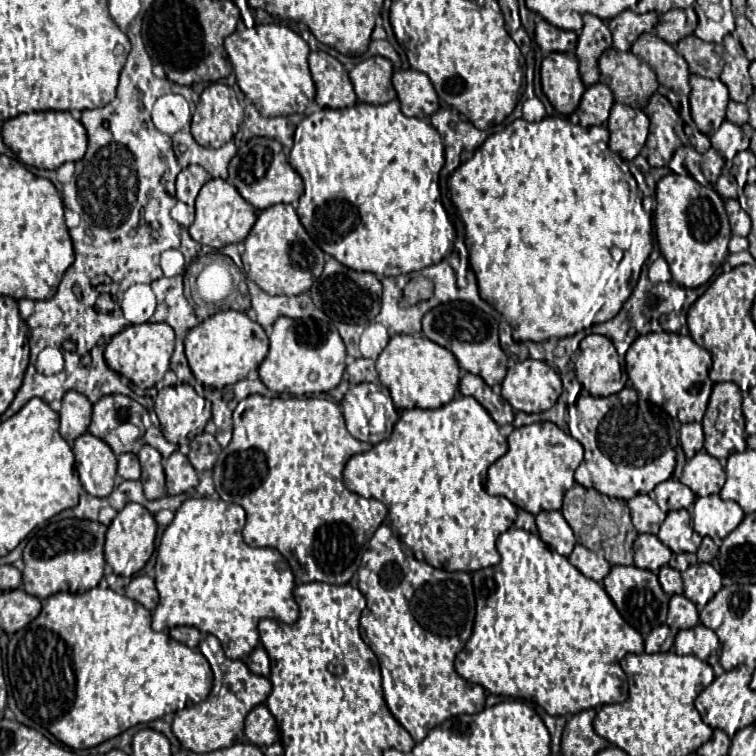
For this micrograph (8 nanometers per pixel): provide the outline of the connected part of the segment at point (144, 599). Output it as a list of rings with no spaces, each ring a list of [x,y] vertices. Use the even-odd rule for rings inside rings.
[[[140,574],[140,576],[134,576],[132,582],[126,586],[126,596],[140,602],[146,610],[154,610],[156,604],[158,604],[158,590],[156,590],[156,584],[150,576],[146,574]]]

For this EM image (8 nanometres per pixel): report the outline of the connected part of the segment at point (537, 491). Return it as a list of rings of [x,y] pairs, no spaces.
[[[552,422],[514,428],[508,436],[508,452],[488,468],[486,490],[492,496],[506,496],[512,504],[534,516],[542,510],[560,510],[564,492],[576,484],[574,470],[583,459],[582,444]]]

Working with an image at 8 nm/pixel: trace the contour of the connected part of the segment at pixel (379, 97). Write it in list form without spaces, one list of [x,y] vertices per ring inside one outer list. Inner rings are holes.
[[[372,56],[362,60],[350,70],[350,80],[354,84],[360,102],[386,104],[396,98],[392,88],[392,62],[384,56]]]

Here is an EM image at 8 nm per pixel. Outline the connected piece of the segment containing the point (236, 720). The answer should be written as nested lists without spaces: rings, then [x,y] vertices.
[[[207,636],[200,643],[199,649],[210,664],[214,685],[210,696],[204,702],[176,712],[174,722],[172,722],[172,732],[180,740],[182,748],[186,750],[214,752],[214,750],[232,746],[236,742],[244,742],[244,720],[254,706],[262,704],[268,698],[272,684],[268,678],[252,674],[244,662],[228,659],[215,636]]]

